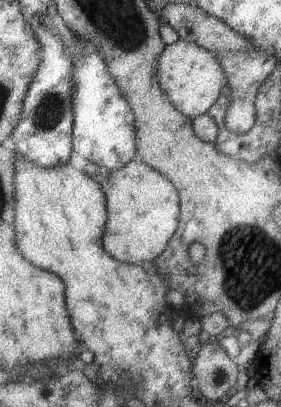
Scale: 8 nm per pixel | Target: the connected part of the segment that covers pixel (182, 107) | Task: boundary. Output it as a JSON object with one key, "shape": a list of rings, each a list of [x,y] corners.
{"shape":[[[186,39],[166,46],[158,60],[157,73],[158,84],[162,85],[162,90],[170,97],[178,112],[193,119],[208,113],[210,108],[216,106],[224,86],[229,82],[219,56],[210,49],[188,42]]]}

